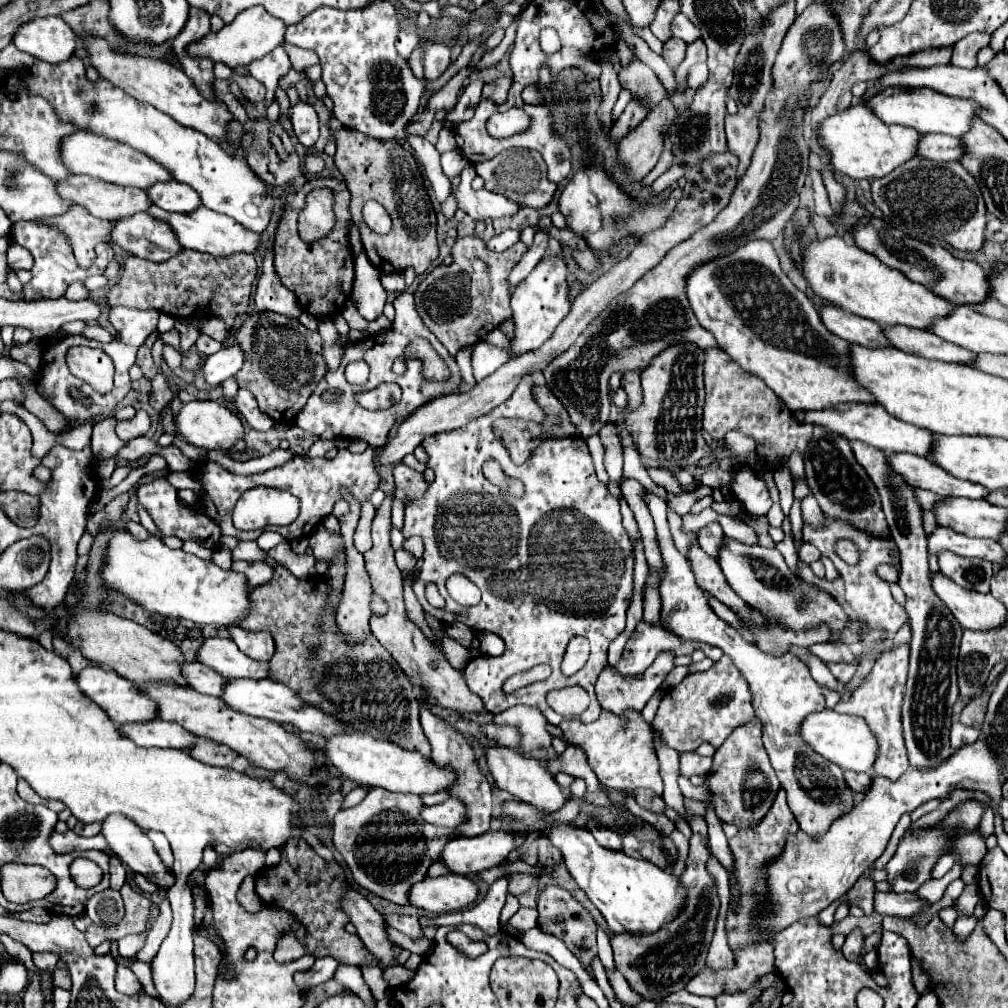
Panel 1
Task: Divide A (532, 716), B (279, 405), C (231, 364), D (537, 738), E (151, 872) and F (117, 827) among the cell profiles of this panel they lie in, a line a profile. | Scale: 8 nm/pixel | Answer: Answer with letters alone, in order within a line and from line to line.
A D
B
C
E F

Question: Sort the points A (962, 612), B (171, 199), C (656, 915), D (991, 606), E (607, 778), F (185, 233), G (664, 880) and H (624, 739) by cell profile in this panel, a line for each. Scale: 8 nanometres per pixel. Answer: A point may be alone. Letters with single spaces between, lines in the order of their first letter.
A D
B
C G
E H
F

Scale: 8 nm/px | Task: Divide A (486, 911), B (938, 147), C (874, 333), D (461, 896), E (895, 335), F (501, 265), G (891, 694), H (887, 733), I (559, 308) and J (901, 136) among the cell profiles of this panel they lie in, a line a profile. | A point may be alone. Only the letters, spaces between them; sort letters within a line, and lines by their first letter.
A
B
C
D
E
F
G H
I
J

